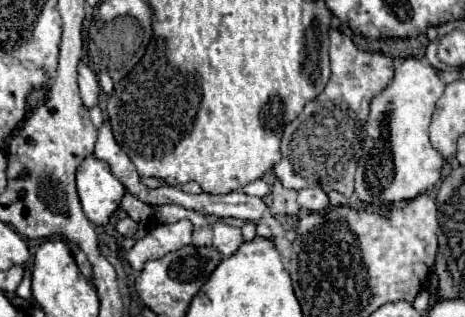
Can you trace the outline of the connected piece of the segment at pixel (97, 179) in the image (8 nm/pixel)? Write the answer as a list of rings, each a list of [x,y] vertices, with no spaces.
[[[90,155],[76,171],[76,185],[88,221],[94,225],[106,225],[124,197],[122,183],[110,173],[104,161]]]

